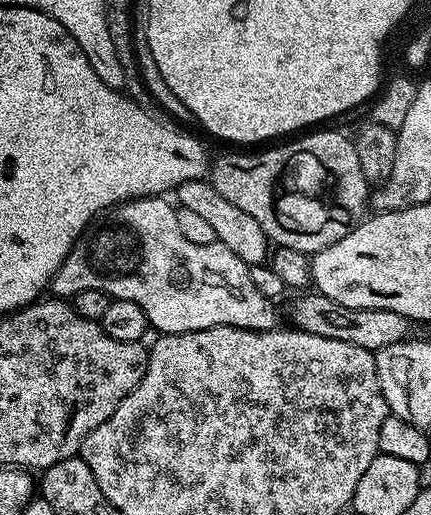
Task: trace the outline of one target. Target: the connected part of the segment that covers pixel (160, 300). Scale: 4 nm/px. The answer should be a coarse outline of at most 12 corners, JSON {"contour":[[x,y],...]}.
{"contour":[[155,195],[116,204],[50,284],[160,335],[277,330],[277,304]]}

